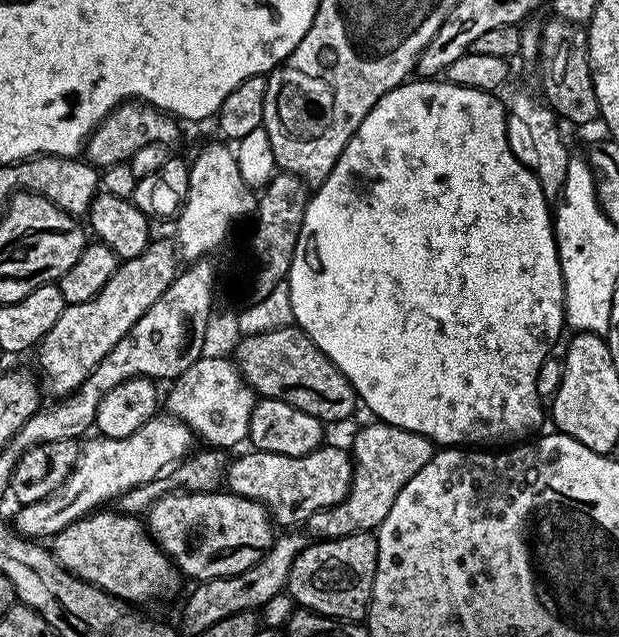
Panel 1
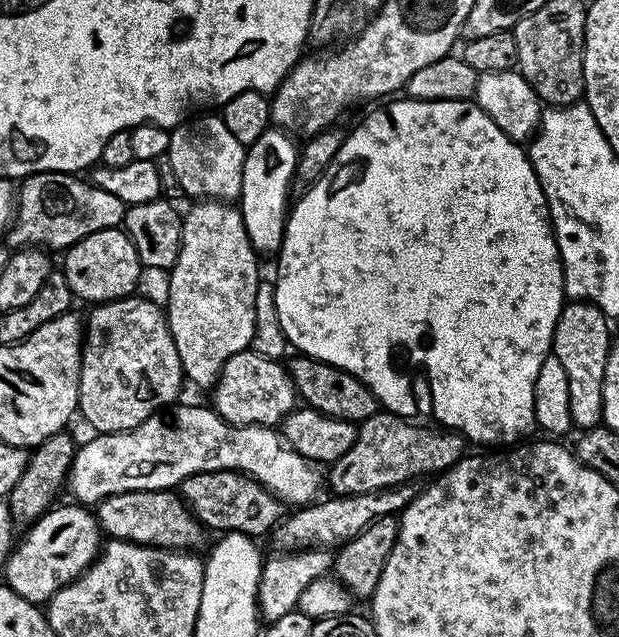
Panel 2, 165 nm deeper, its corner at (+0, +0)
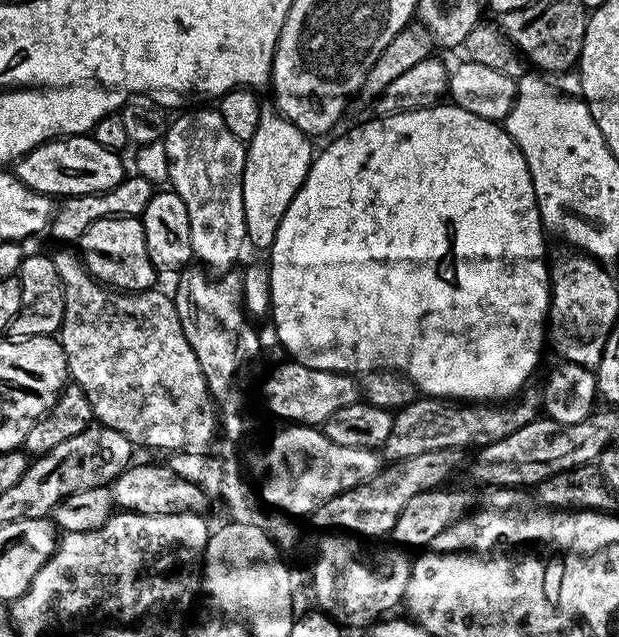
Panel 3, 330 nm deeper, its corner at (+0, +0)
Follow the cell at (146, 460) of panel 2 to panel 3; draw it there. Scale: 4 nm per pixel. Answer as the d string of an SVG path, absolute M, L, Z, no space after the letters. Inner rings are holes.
M288 422L269 438L265 448L258 449L249 458L248 468L254 487L260 493L260 499L271 509L286 512L293 518L308 518L336 495L370 482L382 469L382 456L379 451L370 448L338 446L338 442L330 442L330 438L326 438L326 434L319 427Z

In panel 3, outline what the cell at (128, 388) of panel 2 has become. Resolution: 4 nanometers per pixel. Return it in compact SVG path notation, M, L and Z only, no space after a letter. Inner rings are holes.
M72 250L51 253L58 278L62 278L66 310L58 339L66 354L68 374L71 383L86 390L86 398L92 407L93 417L99 423L126 434L133 446L144 448L168 448L167 450L204 450L208 443L218 436L218 413L216 401L212 399L186 342L182 322L178 318L175 299L164 292L121 292L113 290L95 280L87 272L77 253Z

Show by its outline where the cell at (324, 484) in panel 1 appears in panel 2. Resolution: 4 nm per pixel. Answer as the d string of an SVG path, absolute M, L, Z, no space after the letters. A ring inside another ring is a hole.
M242 472L194 474L178 485L178 495L205 529L213 528L216 534L243 532L245 536L260 538L263 532L271 533L286 512L280 497Z

